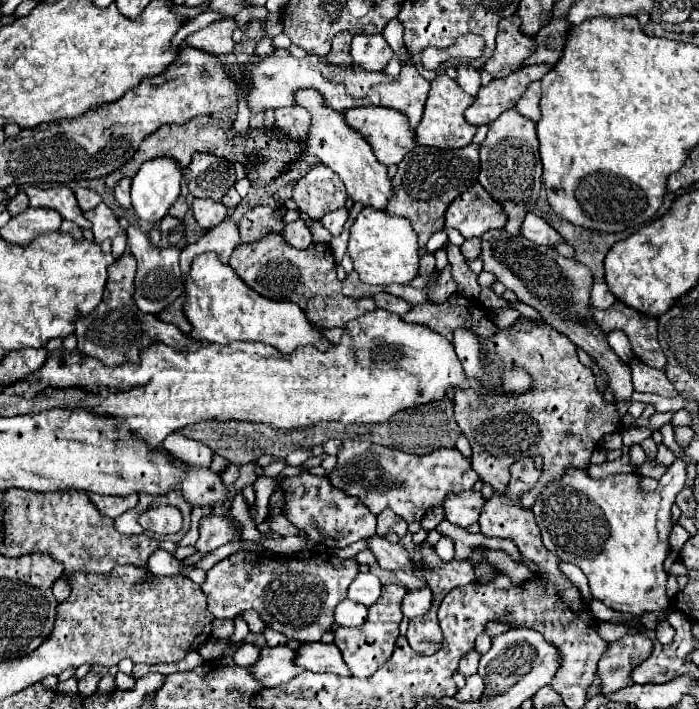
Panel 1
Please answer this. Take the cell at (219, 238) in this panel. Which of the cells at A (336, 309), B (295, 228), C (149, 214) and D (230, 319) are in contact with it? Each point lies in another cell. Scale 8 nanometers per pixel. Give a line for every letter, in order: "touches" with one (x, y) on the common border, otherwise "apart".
A: touches (231, 253)
B: apart
C: apart
D: touches (190, 267)

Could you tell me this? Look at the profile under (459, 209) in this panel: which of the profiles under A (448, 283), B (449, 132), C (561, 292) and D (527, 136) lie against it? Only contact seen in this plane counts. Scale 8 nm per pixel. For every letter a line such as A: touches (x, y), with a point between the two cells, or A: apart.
A: apart
B: apart
C: touches (491, 229)
D: touches (495, 202)

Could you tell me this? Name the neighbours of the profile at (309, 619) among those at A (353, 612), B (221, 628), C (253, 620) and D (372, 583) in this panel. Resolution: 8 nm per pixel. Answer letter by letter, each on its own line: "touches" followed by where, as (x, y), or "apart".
A: touches (335, 607)
B: touches (224, 617)
C: touches (258, 614)
D: touches (350, 584)

